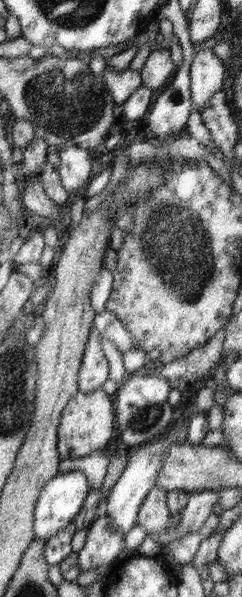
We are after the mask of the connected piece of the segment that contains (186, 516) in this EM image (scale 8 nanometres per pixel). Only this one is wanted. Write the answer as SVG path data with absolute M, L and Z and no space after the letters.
M201 491L188 493L188 499L181 511L181 522L176 530L168 533L165 542L175 542L183 538L186 534L197 532L207 520L207 517L213 512L213 506L220 499L218 491Z

